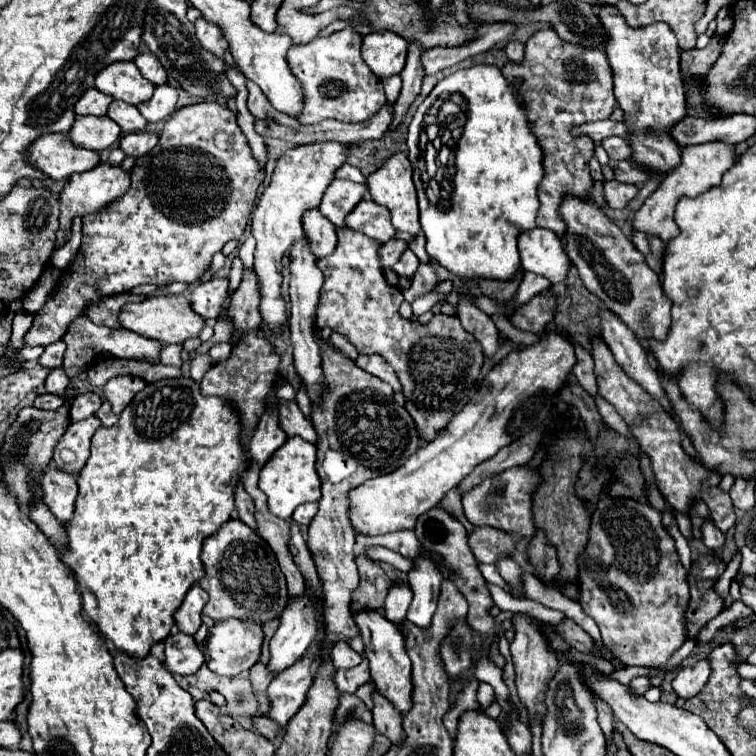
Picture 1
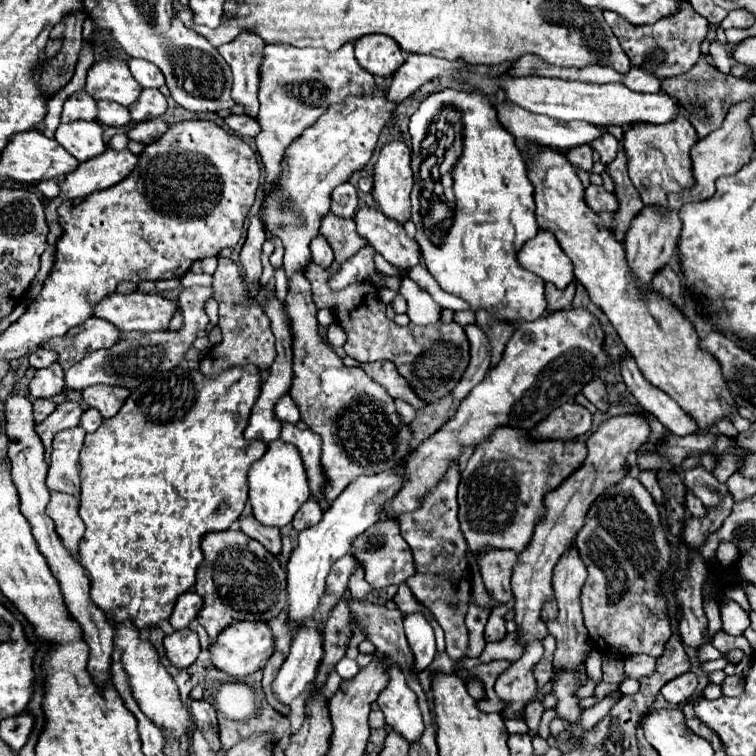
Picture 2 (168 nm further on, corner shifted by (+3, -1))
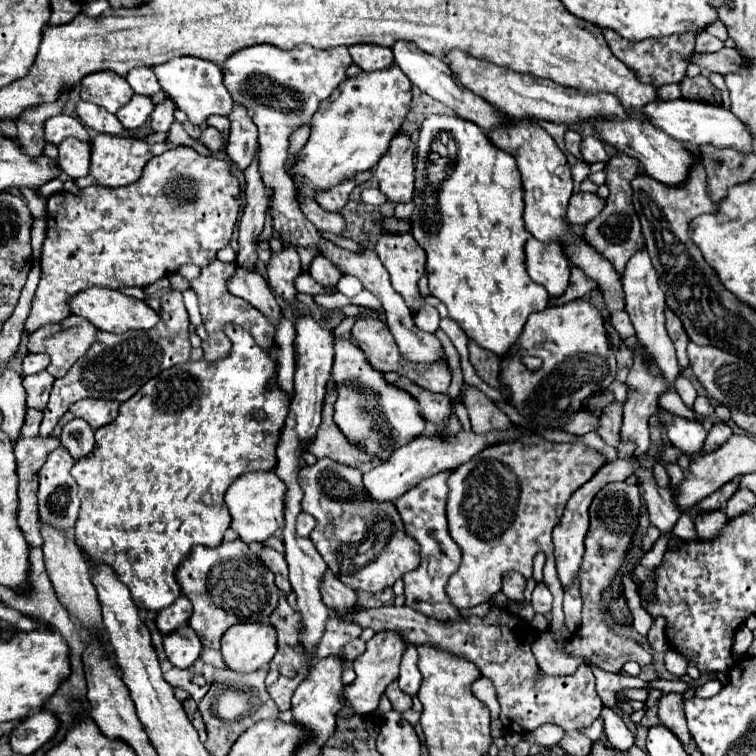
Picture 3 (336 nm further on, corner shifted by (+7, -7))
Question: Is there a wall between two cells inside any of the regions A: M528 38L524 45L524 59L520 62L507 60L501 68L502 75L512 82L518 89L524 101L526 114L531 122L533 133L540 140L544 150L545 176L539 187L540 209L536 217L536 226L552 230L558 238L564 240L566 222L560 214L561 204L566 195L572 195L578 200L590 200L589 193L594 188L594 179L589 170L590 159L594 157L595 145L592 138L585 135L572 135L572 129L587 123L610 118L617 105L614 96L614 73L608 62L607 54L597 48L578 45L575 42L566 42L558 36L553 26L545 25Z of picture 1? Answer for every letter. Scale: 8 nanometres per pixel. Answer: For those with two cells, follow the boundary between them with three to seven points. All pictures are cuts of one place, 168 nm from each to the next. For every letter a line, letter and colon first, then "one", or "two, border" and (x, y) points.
A: one

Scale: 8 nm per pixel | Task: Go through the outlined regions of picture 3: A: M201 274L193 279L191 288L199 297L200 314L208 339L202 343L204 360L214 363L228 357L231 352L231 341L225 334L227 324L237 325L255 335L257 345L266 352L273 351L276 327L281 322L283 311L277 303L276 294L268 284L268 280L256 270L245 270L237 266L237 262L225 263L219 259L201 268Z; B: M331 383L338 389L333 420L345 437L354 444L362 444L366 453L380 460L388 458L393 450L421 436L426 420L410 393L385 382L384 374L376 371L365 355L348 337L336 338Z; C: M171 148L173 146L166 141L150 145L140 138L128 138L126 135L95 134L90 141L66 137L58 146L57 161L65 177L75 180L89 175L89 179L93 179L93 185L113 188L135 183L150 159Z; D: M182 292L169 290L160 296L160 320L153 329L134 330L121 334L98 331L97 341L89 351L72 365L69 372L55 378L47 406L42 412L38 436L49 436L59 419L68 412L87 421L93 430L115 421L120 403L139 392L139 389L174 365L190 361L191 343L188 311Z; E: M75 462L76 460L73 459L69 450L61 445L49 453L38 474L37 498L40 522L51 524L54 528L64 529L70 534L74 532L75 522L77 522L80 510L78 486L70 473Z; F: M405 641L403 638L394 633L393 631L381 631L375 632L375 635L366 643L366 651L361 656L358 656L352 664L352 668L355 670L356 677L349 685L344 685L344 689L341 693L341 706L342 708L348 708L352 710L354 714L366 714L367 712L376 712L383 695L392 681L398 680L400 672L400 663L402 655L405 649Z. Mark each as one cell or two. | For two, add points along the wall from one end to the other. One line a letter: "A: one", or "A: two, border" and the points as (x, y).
A: two, border (238, 267), (228, 279), (228, 290), (252, 304), (275, 328)
B: one
C: two, border (90, 141), (90, 158), (88, 174)
D: two, border (120, 402), (109, 398), (85, 397), (76, 400), (69, 409)
E: one
F: one

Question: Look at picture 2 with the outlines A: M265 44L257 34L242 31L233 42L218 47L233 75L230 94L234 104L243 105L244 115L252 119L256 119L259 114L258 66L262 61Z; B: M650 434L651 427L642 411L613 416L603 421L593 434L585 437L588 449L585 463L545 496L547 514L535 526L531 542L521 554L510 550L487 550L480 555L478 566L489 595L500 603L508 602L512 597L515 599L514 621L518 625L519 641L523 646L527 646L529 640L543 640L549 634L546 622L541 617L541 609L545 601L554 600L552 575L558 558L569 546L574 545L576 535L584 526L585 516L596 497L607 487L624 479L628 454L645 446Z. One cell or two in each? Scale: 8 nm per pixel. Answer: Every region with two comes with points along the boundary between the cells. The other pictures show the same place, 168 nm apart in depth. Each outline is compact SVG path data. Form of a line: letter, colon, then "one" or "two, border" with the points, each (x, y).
A: one
B: two, border (518, 554), (509, 579), (513, 596)

